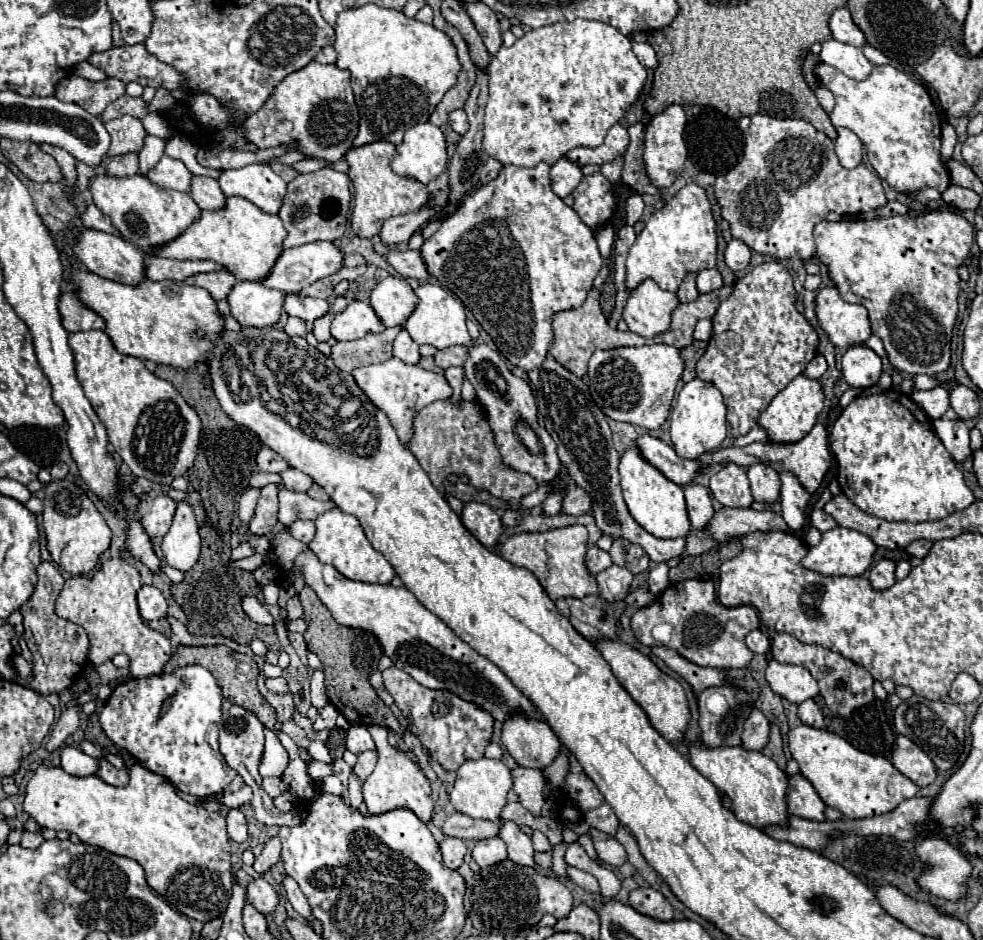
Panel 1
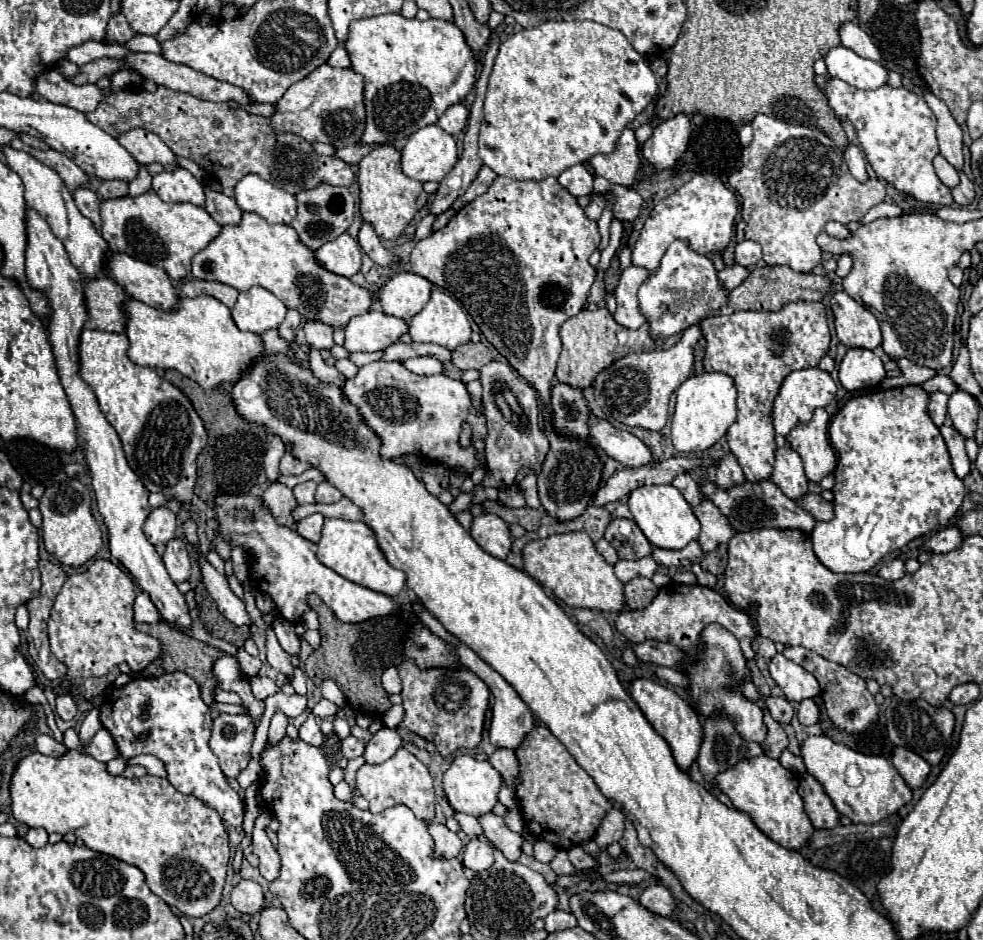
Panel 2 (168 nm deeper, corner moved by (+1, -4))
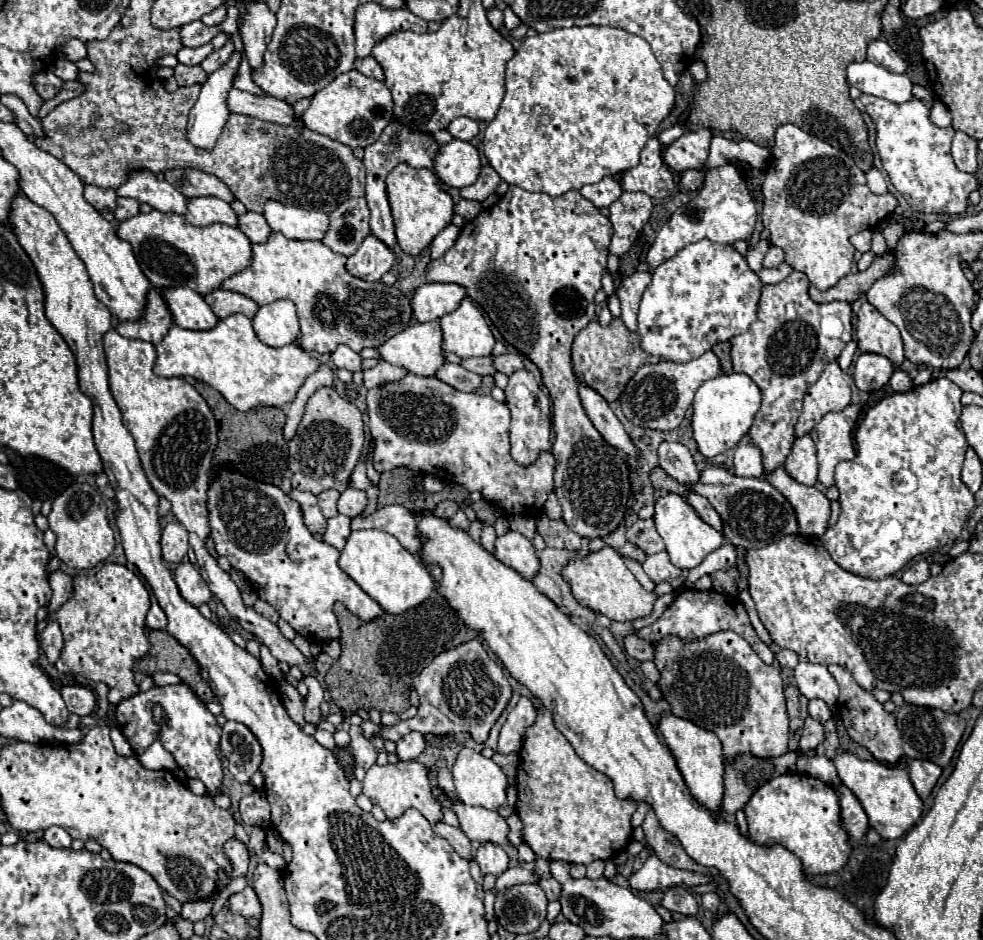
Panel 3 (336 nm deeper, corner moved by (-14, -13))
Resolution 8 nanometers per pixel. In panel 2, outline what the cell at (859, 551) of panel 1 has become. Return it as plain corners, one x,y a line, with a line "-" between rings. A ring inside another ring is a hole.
899,386
891,390
875,390
869,394
855,396
833,418
829,438
835,452
839,454
837,468
833,472
835,486
831,488
835,522
817,522
811,532
813,550
821,564
825,564
831,572
869,572
879,564
885,554
903,548
913,538
929,536
945,528
959,510
965,488
953,472
947,446
939,428
929,416
927,404
929,392
923,390
923,386
-
855,536
857,542
865,542
861,538
867,538
867,558
861,554
855,556
847,550
847,538

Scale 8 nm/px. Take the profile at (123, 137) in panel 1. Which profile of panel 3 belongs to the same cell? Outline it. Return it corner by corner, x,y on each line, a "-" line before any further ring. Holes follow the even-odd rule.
168,169
166,181
176,187
186,197
198,197
198,195
214,195
224,201
232,201
234,195
230,189
214,175
208,175
200,169

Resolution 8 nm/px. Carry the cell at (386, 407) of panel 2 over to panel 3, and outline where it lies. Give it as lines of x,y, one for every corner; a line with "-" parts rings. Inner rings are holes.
408,373
398,383
368,389
366,403
370,417
368,427
372,439
376,441
374,469
378,473
392,471
396,467
408,467
422,473
444,471
446,475
452,477
446,481
460,483
468,491
480,491
488,501
496,501
506,515
538,515
542,511
548,493
552,491
552,475
556,461
552,453
542,453
536,465
530,465
528,469
512,461
508,441
510,413
504,403
494,401
490,395
456,391
450,385
438,381
436,377
418,377
412,373

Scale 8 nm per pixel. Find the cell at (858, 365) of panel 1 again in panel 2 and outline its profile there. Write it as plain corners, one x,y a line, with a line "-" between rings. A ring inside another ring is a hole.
849,348
843,362
839,364
839,380
845,390
875,388
885,378
881,358
865,348

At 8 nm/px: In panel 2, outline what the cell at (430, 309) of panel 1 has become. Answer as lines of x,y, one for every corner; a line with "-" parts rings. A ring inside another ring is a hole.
433,290
427,306
409,322
409,334
413,342
433,342
455,350
471,340
471,324
455,298

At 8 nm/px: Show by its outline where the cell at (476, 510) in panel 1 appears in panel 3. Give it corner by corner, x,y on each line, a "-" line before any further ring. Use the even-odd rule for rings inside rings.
508,531
506,535
500,535
494,545
494,555
498,561
524,575
524,579
532,579
538,573
540,561
534,555
534,547
518,531

